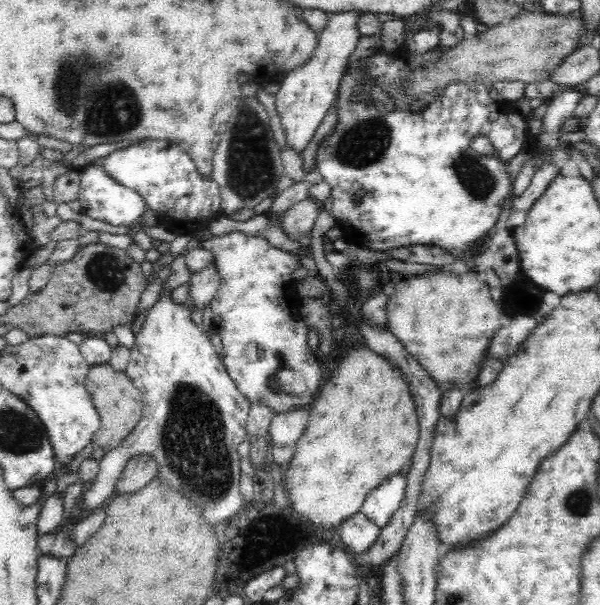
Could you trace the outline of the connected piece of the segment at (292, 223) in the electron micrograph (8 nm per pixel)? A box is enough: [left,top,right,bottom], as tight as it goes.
[281,195,322,239]

